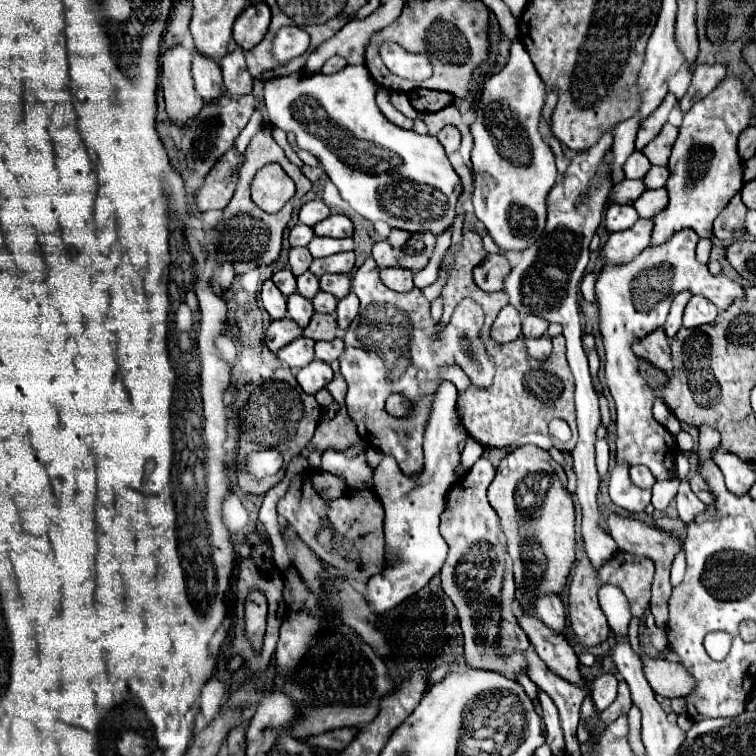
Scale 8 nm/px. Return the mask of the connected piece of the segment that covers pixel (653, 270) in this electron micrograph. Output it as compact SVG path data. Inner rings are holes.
M681 229L679 233L675 233L675 237L671 237L671 241L667 241L659 247L643 249L643 253L639 253L639 257L635 257L629 263L607 265L595 283L597 305L599 305L599 313L601 313L599 327L601 327L601 335L603 335L603 343L605 343L605 375L607 375L607 385L609 385L611 397L613 397L615 407L617 407L617 461L629 461L631 465L645 465L651 469L651 473L655 475L657 481L675 477L675 469L673 469L675 463L673 461L677 457L677 447L675 447L677 441L661 423L655 421L655 417L651 413L655 395L653 395L651 387L647 385L647 381L639 373L639 361L637 361L635 353L631 351L631 343L635 339L645 337L647 333L655 331L657 327L661 327L665 323L665 317L669 313L671 301L675 299L675 293L691 291L691 295L703 295L709 301L713 301L719 311L729 309L737 299L743 301L743 297L745 297L743 285L735 283L725 273L711 275L707 265L697 261L697 257L695 257L697 241L699 241L699 237L693 229Z

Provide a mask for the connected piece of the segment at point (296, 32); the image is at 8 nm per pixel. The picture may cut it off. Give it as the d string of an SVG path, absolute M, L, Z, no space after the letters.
M289 25L277 31L273 41L273 59L279 63L287 63L309 49L309 33L299 29L297 25Z

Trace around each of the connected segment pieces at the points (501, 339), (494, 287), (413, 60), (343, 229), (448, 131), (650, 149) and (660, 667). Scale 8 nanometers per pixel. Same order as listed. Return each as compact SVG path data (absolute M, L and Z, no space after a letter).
M507 305L501 309L499 317L495 319L491 327L491 339L501 345L501 343L511 343L521 335L521 315L519 311L513 309L513 305Z
M497 253L497 255L487 255L483 263L473 269L473 277L483 291L501 291L503 279L507 277L509 271L511 271L509 261L505 259L505 255Z
M393 41L381 43L379 55L385 67L403 79L429 79L433 73L427 57L407 53L401 45L395 45Z
M329 215L321 223L313 227L315 235L321 237L351 237L353 235L353 223L345 215Z
M447 125L443 127L439 133L437 133L437 139L441 141L441 145L445 147L447 155L451 155L453 151L459 149L459 143L461 143L461 133L455 125Z
M667 123L667 125L663 125L661 133L651 143L647 143L643 153L651 161L651 165L667 165L669 155L671 155L671 145L675 143L677 135L679 135L679 129L673 127L671 123Z
M641 655L641 663L649 685L657 695L669 699L685 697L695 687L695 681L679 663L669 663L665 659L655 659L649 655Z

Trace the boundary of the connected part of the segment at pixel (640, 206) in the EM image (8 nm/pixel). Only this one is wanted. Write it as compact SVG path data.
M649 189L645 191L633 207L637 209L639 217L653 217L655 213L661 213L667 207L667 189Z

